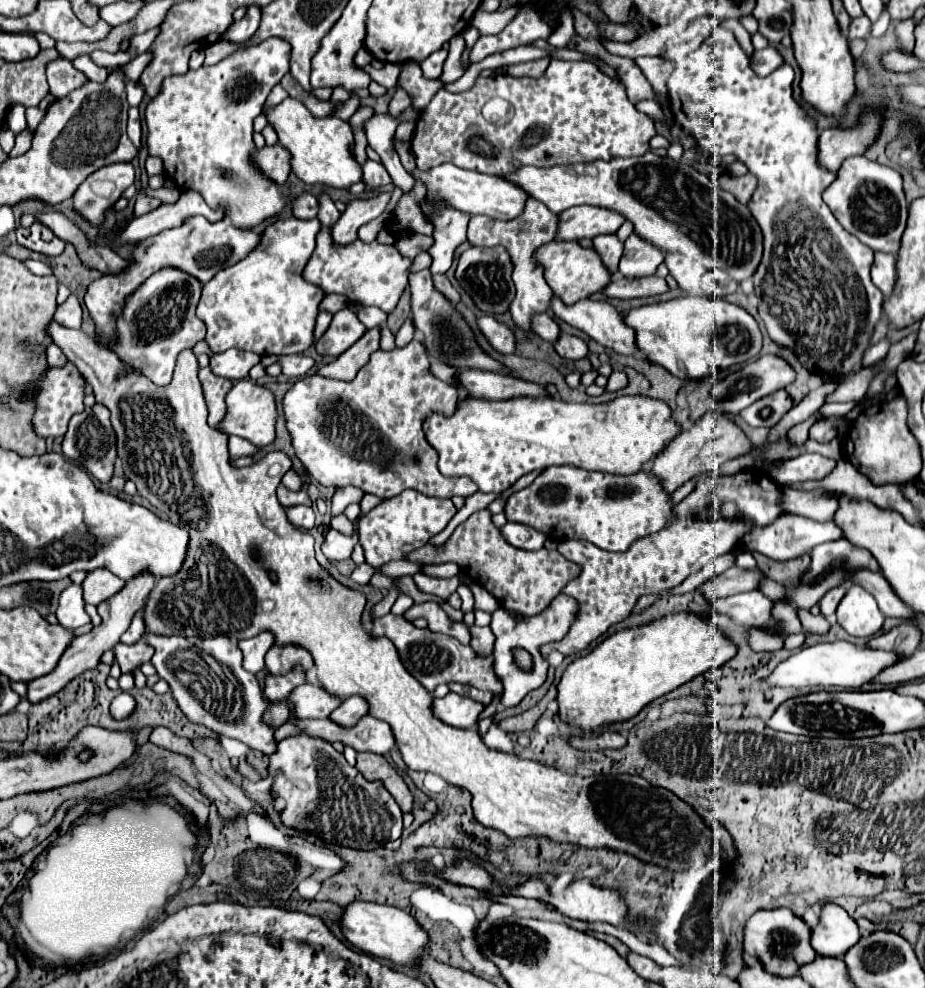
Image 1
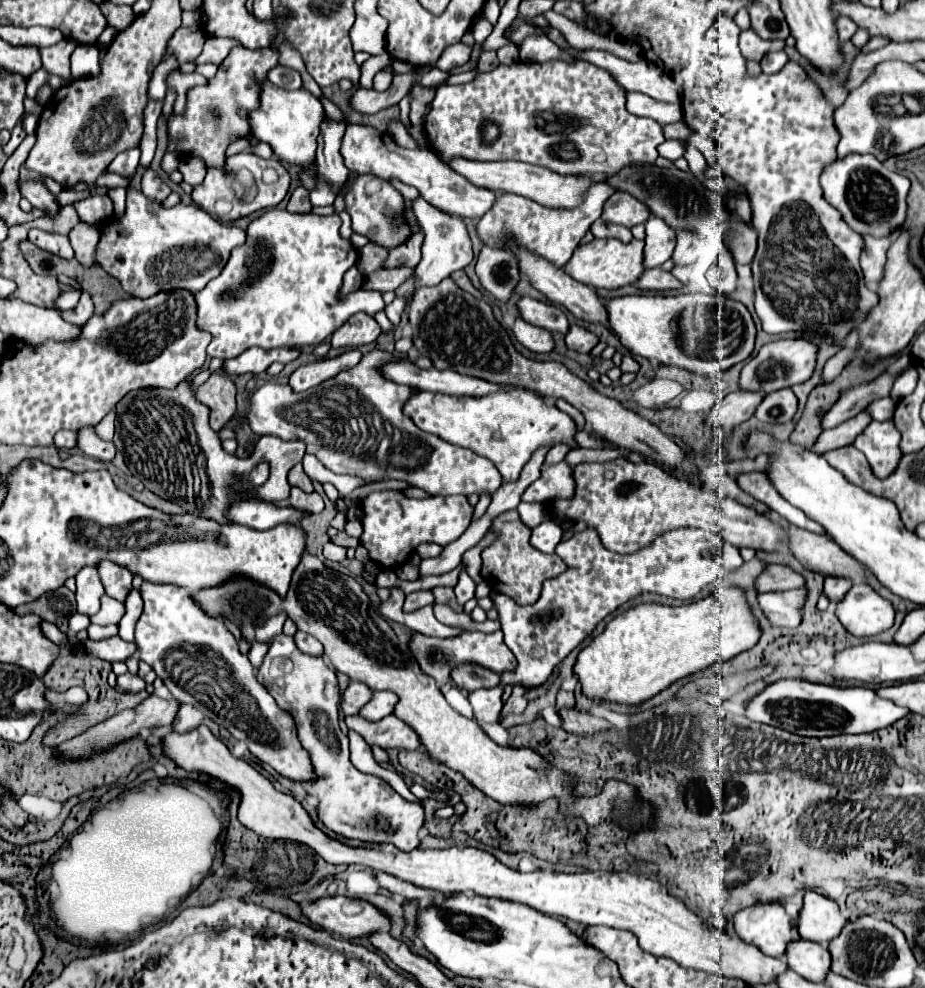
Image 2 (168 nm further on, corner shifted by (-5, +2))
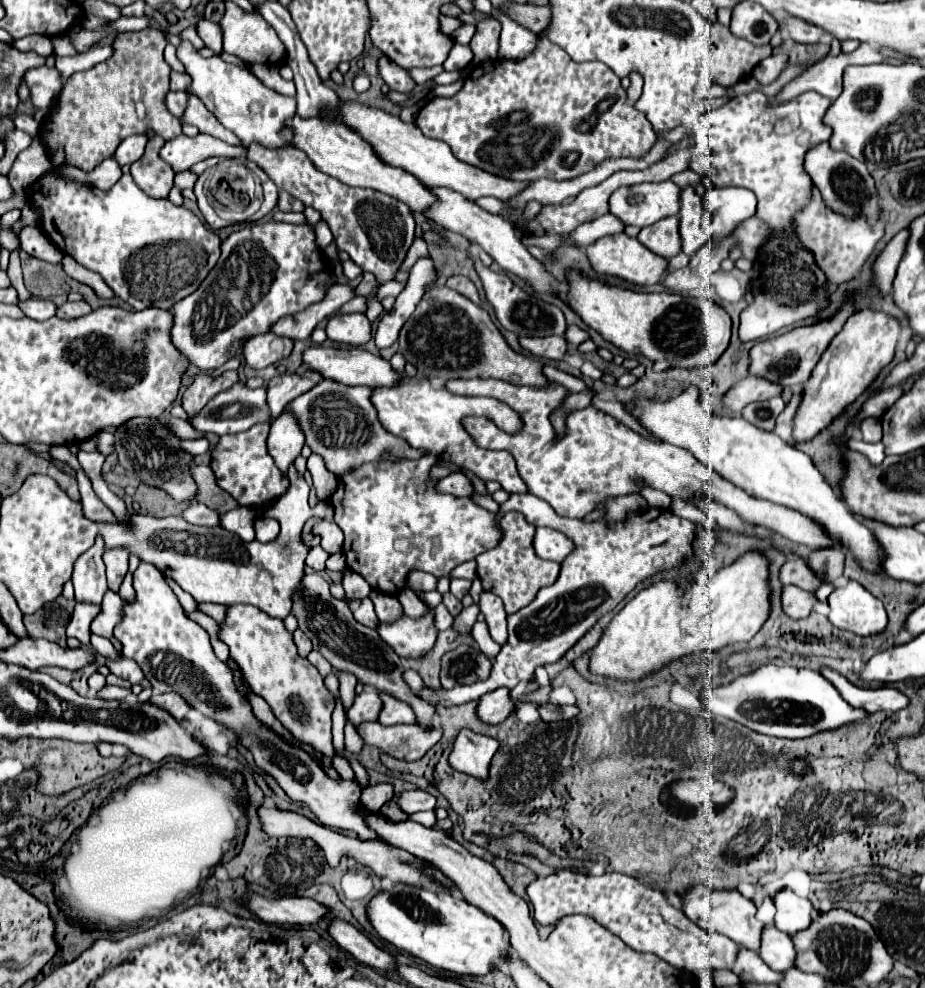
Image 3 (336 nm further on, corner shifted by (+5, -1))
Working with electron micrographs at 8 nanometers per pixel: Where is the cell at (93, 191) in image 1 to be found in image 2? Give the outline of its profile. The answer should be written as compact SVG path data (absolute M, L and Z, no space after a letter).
M130 148L120 152L112 164L108 166L108 172L116 172L120 176L134 176L136 168L138 168L138 160L140 160L140 148Z

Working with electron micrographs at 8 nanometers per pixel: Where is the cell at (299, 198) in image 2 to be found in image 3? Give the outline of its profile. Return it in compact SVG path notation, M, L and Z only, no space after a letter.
M280 191L278 209L280 209L280 211L304 211L304 205L302 205L298 199L294 199L292 195L288 195L286 191Z

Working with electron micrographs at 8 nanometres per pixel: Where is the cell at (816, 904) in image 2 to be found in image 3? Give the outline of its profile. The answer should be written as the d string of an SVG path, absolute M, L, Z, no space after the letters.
M782 889L774 895L776 905L776 927L786 935L796 935L796 931L804 931L812 923L812 903L804 897L798 897L790 889Z

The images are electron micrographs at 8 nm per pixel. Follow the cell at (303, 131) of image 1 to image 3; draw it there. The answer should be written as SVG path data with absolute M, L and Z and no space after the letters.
M182 41L178 47L178 59L184 63L186 73L192 77L192 85L188 87L192 93L200 95L208 111L216 115L216 119L230 129L242 143L242 147L250 147L252 143L260 143L268 149L282 149L292 143L292 127L288 127L288 119L296 113L296 99L276 93L266 87L258 77L250 71L240 69L232 63L226 63L222 57L200 57L196 49Z

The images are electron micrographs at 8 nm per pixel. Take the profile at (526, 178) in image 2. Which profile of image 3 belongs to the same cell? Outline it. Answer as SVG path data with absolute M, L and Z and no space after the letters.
M356 101L338 105L336 115L338 113L342 115L342 121L348 127L352 127L360 135L364 135L364 139L368 139L368 143L374 145L376 153L386 163L392 163L396 167L404 167L406 171L410 171L416 179L420 179L428 187L448 187L460 195L464 195L470 201L476 201L478 197L484 197L484 195L506 201L506 199L516 197L520 191L524 191L524 187L528 187L528 183L524 183L524 181L504 179L504 177L492 175L488 171L482 171L478 167L472 167L468 163L462 163L460 159L456 159L452 155L450 147L444 141L428 139L426 135L422 135L422 131L414 123L404 123L396 115L384 113L380 109L370 109L366 105L356 103Z

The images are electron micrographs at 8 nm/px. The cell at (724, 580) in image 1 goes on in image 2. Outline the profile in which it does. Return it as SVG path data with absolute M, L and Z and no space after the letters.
M768 564L766 570L756 580L758 592L792 590L802 586L804 586L804 578L798 572L794 572L790 566L782 566L782 564Z

